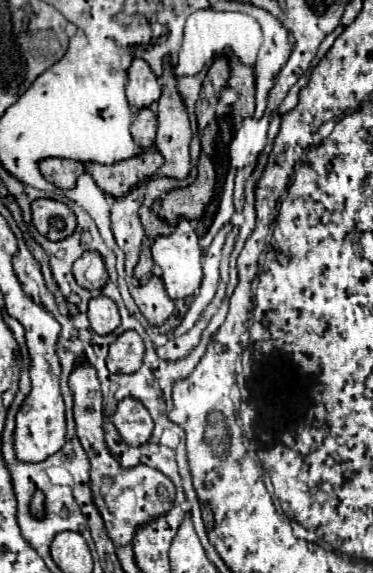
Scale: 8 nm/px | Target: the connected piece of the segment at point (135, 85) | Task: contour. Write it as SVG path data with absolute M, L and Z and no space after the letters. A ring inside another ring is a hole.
M133 58L127 74L129 74L127 100L135 110L151 106L151 102L159 100L161 86L157 82L155 72L149 68L149 64L145 60Z

